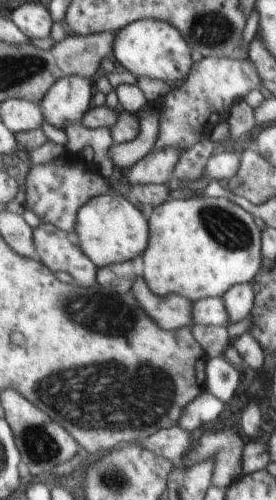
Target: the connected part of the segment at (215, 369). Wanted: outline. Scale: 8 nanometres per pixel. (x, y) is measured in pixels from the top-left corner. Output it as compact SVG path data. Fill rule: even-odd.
M220 356L208 359L205 367L205 392L214 394L226 403L234 396L240 384L240 374L234 366L227 362L227 358Z

